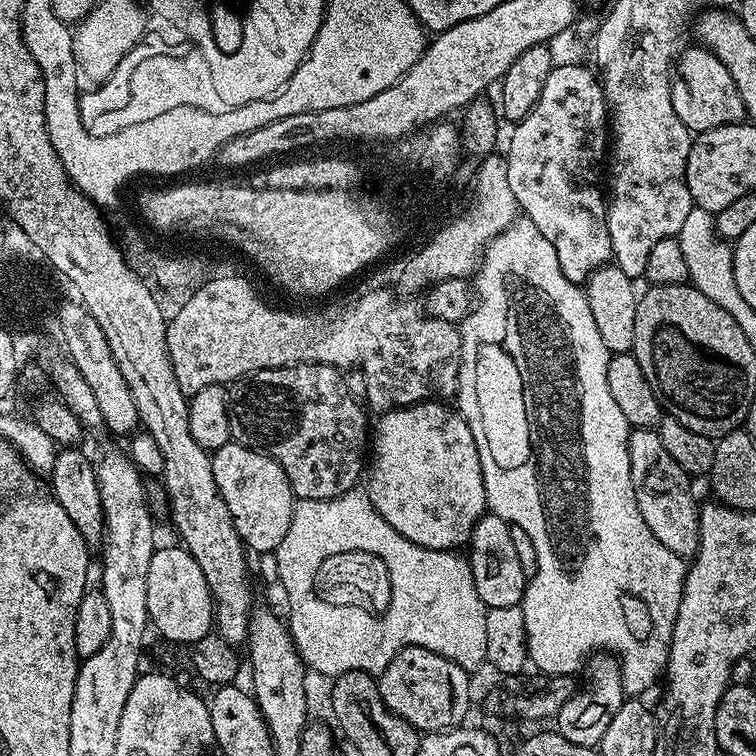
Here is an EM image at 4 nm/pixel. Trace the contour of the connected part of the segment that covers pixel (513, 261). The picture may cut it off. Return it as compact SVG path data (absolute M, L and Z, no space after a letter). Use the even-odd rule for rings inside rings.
M520 218L515 223L509 225L508 228L502 230L500 236L496 236L488 241L488 245L483 251L482 263L474 273L474 307L460 321L458 327L460 330L460 382L456 390L455 399L457 401L460 400L460 404L458 403L458 411L463 416L464 421L470 426L470 434L474 434L474 442L480 455L486 498L490 501L491 515L502 518L508 525L515 526L517 529L520 527L524 531L525 538L532 543L532 552L536 555L536 573L533 576L531 573L530 579L526 584L526 587L532 592L532 644L528 647L527 659L530 661L531 667L536 667L533 669L537 673L546 676L550 674L566 674L567 676L571 676L579 673L583 669L588 657L595 656L597 652L606 652L615 656L622 665L625 693L632 698L643 697L645 695L643 692L656 679L659 681L665 675L668 666L668 651L672 645L672 631L674 630L674 622L678 618L678 606L682 602L686 560L685 557L666 550L666 546L662 546L662 542L658 542L658 538L654 538L650 526L646 526L646 522L642 519L642 510L638 510L638 502L634 498L634 486L630 482L630 450L628 449L630 426L626 422L626 414L622 414L622 409L614 403L614 398L610 394L610 384L606 382L606 370L608 369L610 354L606 350L606 345L602 342L602 337L598 335L598 326L594 323L594 314L590 314L588 293L581 285L571 284L566 278L566 274L562 274L562 266L558 266L558 254L554 254L554 246L550 246L550 241L538 231L538 226L534 226L534 222L530 222L526 218Z

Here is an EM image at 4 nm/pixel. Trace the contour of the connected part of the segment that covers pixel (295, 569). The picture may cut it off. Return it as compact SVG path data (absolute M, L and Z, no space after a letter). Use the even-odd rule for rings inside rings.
M353 490L342 494L333 500L302 500L293 507L292 521L290 522L290 530L286 530L286 538L282 538L282 542L276 548L276 556L278 560L278 578L279 587L284 587L284 596L288 599L288 616L286 615L286 627L292 633L292 641L295 642L300 657L303 658L305 665L314 671L320 671L324 675L333 678L346 674L350 670L363 670L373 674L379 674L386 670L386 666L390 666L390 662L404 648L410 646L422 646L426 650L434 650L434 654L442 654L446 658L459 661L460 657L460 628L468 628L472 624L472 604L474 605L474 589L472 587L472 568L469 566L467 559L454 553L453 551L436 551L433 548L418 546L414 542L410 542L410 538L402 538L402 534L398 534L398 530L394 530L394 526L390 526L390 522L386 522L386 518L382 518L382 514L378 514L378 510L374 510L374 506L368 500L367 495L363 491ZM336 549L341 551L366 550L366 554L378 554L378 558L382 558L382 562L386 562L386 570L390 574L390 602L388 609L379 616L368 610L360 610L360 613L347 624L342 617L336 616L340 612L340 608L336 604L331 604L331 599L321 598L312 588L312 576L316 571L316 566L324 556L328 553L335 552Z

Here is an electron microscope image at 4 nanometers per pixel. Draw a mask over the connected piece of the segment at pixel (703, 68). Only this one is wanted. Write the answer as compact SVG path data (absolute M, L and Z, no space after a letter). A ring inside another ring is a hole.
M685 47L676 58L670 90L674 114L682 118L682 122L692 134L718 126L741 123L746 116L744 103L742 94L738 94L738 86L734 86L734 78L730 78L730 70L726 70L724 63L709 48L695 47Z

